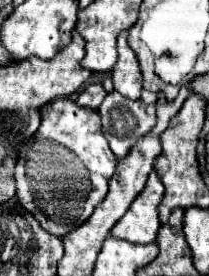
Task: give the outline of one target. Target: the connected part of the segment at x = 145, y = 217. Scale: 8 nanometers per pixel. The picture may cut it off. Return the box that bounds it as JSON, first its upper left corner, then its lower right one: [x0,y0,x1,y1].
[113,170,165,244]

